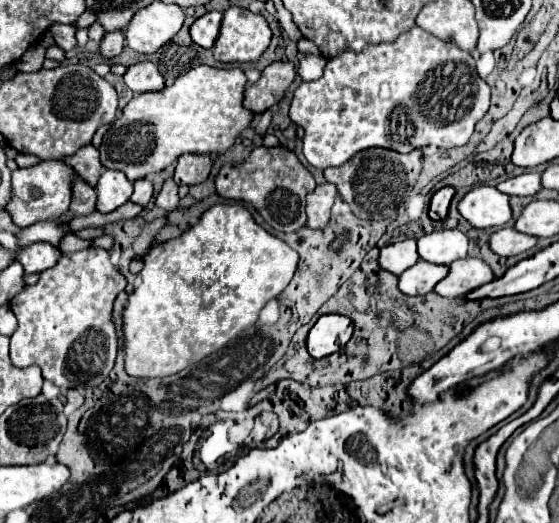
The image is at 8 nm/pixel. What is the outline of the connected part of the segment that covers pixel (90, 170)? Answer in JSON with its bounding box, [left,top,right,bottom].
[63,145,103,187]

